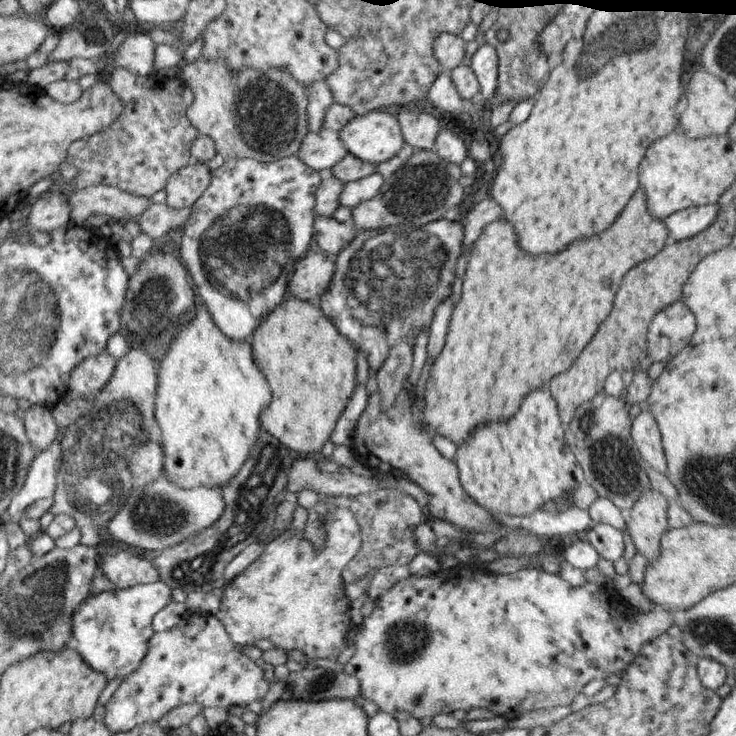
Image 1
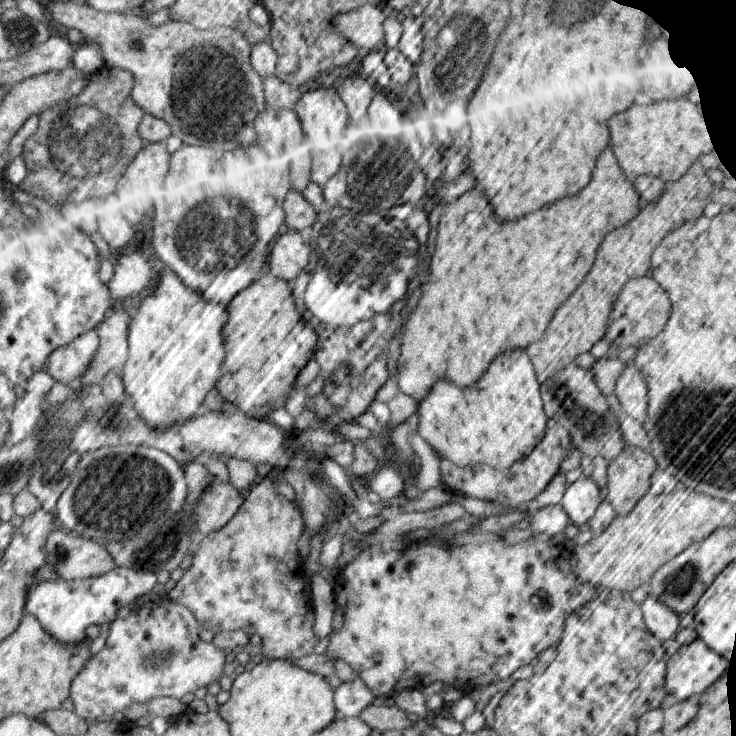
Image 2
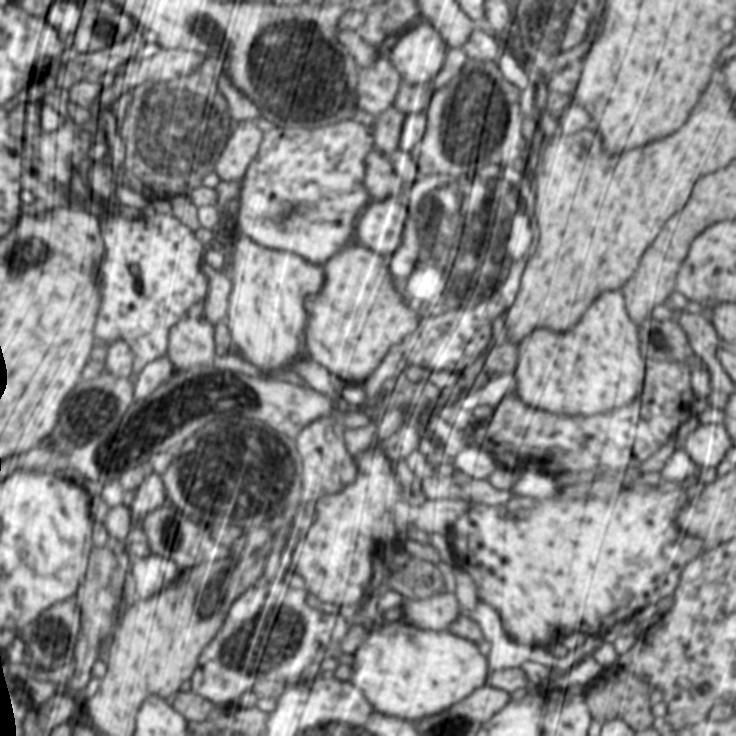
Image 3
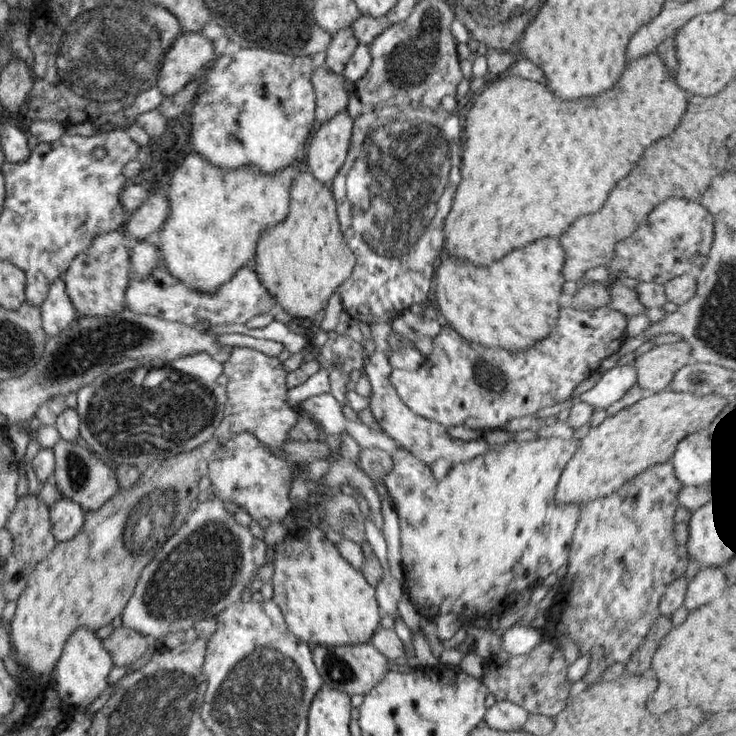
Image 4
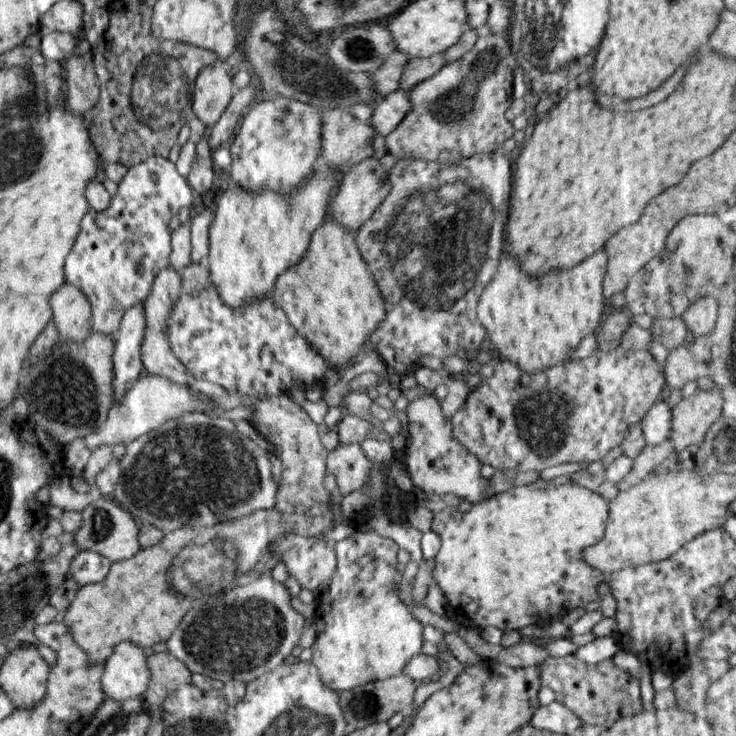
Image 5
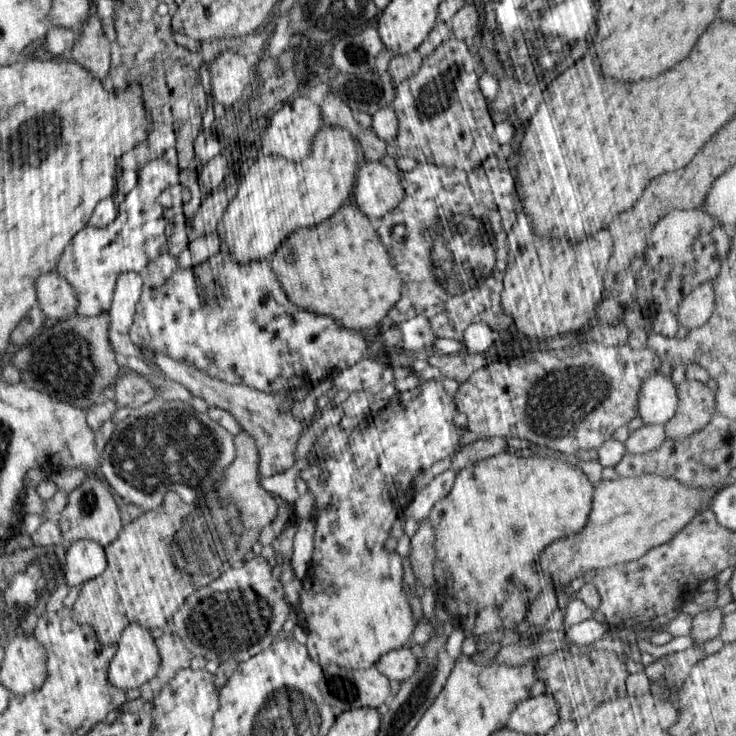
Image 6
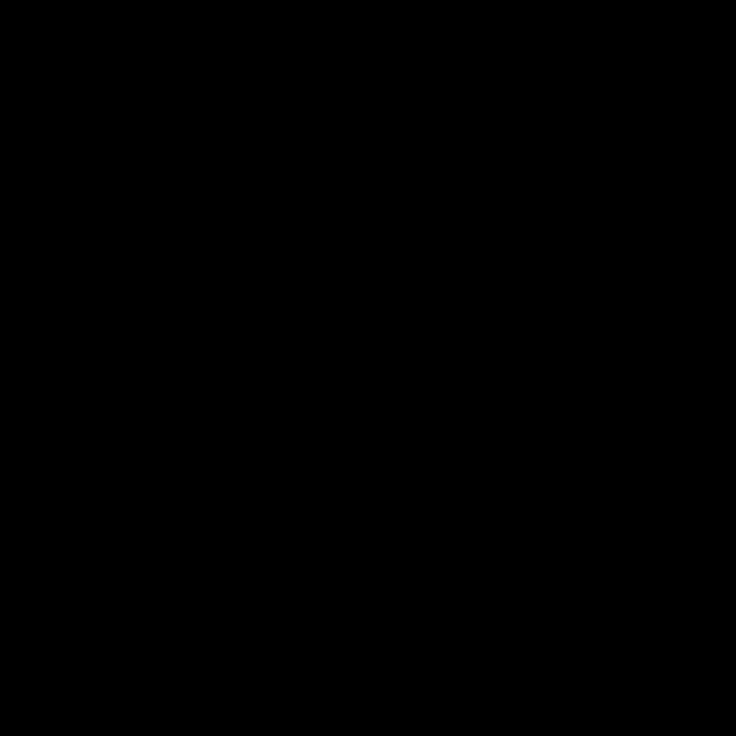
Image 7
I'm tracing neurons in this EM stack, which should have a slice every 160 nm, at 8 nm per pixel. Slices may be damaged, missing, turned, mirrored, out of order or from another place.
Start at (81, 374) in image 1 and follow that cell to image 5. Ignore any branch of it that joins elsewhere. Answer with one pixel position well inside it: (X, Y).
(158, 356)

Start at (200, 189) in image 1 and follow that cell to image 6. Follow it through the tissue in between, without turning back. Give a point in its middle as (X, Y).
(230, 74)

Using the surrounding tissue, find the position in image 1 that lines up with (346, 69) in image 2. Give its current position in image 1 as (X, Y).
(414, 85)

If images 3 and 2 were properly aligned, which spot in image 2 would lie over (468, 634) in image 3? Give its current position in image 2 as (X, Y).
(328, 664)

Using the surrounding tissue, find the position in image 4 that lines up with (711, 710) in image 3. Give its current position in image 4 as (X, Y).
(610, 685)

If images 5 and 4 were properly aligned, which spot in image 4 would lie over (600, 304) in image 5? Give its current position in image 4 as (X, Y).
(565, 267)

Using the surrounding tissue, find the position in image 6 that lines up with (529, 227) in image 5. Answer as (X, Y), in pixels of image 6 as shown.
(531, 234)

